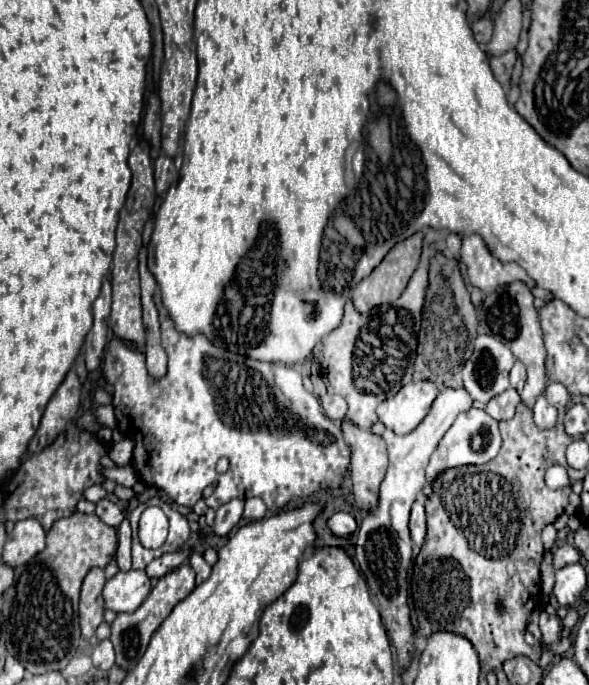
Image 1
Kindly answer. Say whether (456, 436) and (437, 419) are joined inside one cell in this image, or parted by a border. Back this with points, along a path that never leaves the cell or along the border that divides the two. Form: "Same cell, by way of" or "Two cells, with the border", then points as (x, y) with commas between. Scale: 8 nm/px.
Two cells, with the border (422, 494), (425, 485), (427, 485), (426, 468), (428, 467), (431, 455), (438, 447), (444, 434), (454, 424), (458, 414), (468, 412), (475, 405)

